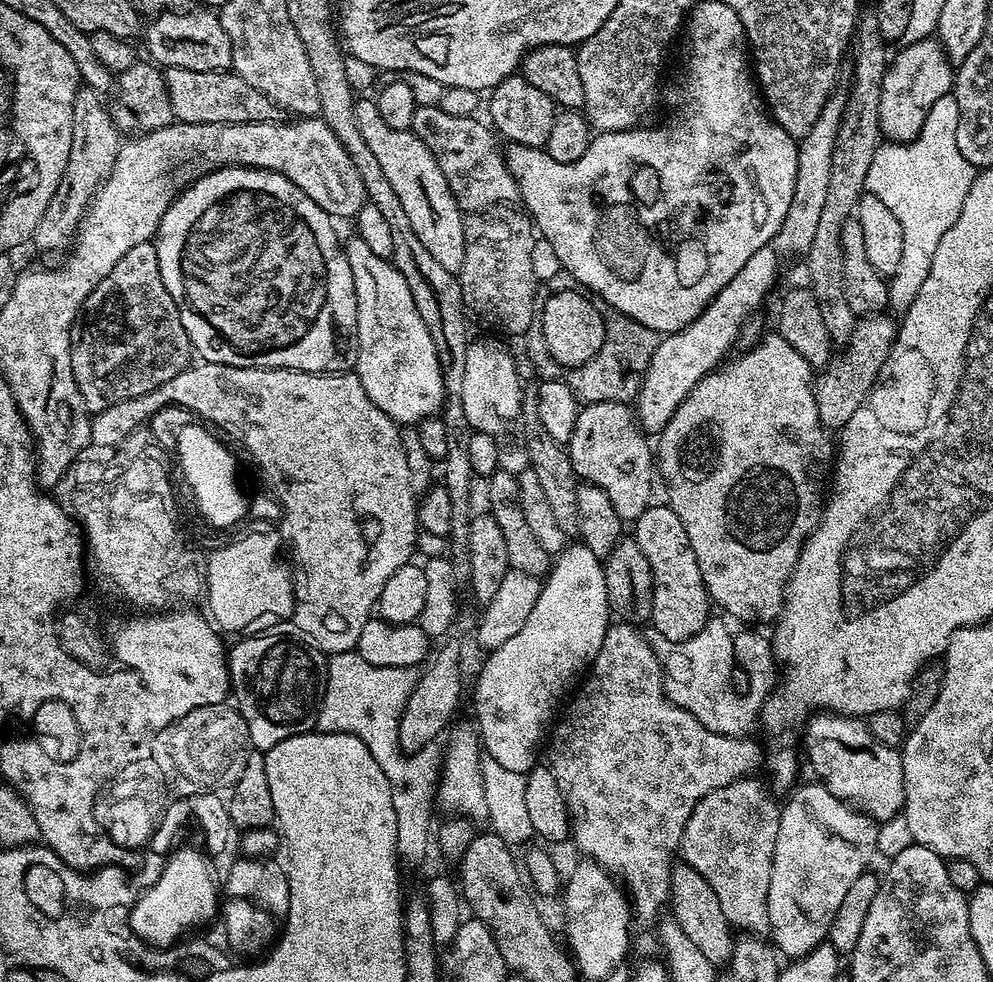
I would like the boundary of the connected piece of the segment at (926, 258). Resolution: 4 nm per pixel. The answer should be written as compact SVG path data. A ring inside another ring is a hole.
M926 118L914 140L881 143L874 162L870 162L867 191L890 206L894 218L902 222L902 262L898 262L898 270L888 280L888 302L893 313L907 312L914 298L918 298L918 290L922 290L926 274L930 274L934 250L938 250L942 234L958 222L962 202L966 202L966 194L977 178L977 169L958 150L959 125L960 120Z

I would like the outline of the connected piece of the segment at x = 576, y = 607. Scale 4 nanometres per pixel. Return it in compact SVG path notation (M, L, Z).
M579 542L565 544L560 555L553 559L551 569L541 583L538 602L534 602L534 610L530 610L530 618L526 618L522 630L518 630L514 638L502 642L502 646L491 649L485 655L488 657L485 658L484 665L476 676L476 685L472 688L472 700L476 703L474 724L486 755L494 758L494 762L506 766L506 770L527 774L537 767L536 751L539 748L541 751L557 719L562 701L569 695L573 685L581 679L585 669L595 660L606 638L609 623L610 609L601 557L595 556L585 544Z

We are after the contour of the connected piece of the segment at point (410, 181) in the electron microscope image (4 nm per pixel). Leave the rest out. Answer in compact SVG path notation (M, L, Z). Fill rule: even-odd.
M357 99L354 118L358 118L358 130L362 130L366 146L370 146L374 158L378 158L378 166L382 166L382 174L386 174L394 194L398 194L418 239L443 268L460 273L462 262L466 258L465 213L460 211L450 186L446 186L446 178L442 175L434 154L430 154L422 138L418 138L410 130L394 130L394 126L386 126L382 114L378 114L375 99Z

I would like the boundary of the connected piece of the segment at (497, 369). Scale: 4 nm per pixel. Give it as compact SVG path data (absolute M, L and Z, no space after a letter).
M485 336L486 338L480 338L478 340L473 339L469 341L466 350L466 361L465 361L465 373L462 376L462 394L460 397L462 398L462 408L465 411L466 420L470 423L470 426L473 431L480 433L490 433L492 435L498 436L501 435L501 431L507 426L508 422L512 421L512 423L519 417L520 413L520 403L523 400L523 389L520 388L520 376L518 374L518 370L516 368L516 362L513 356L508 352L507 348L502 344L504 343L501 339Z

